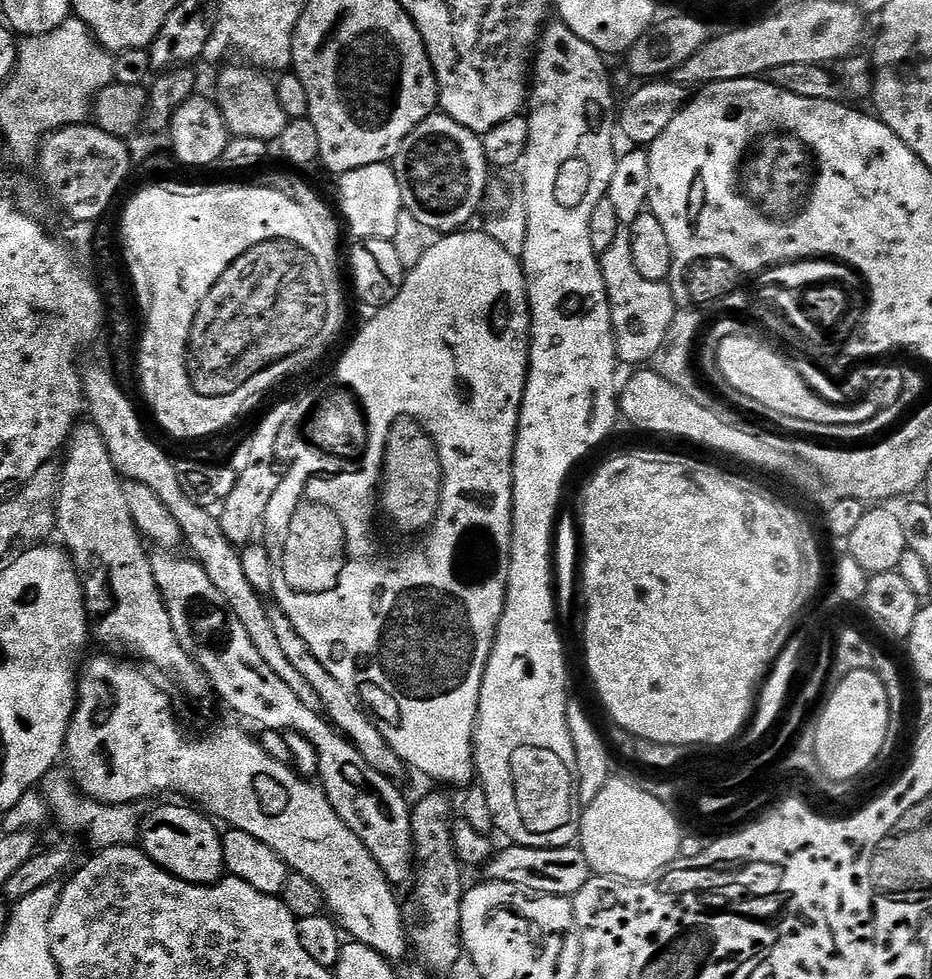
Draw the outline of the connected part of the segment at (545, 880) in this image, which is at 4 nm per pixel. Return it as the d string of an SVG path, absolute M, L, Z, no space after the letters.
M512 844L495 853L486 865L488 880L506 882L518 886L523 891L542 896L575 896L582 886L586 886L588 877L593 875L592 867L586 862L586 854L579 846L567 848L531 848L521 844Z

